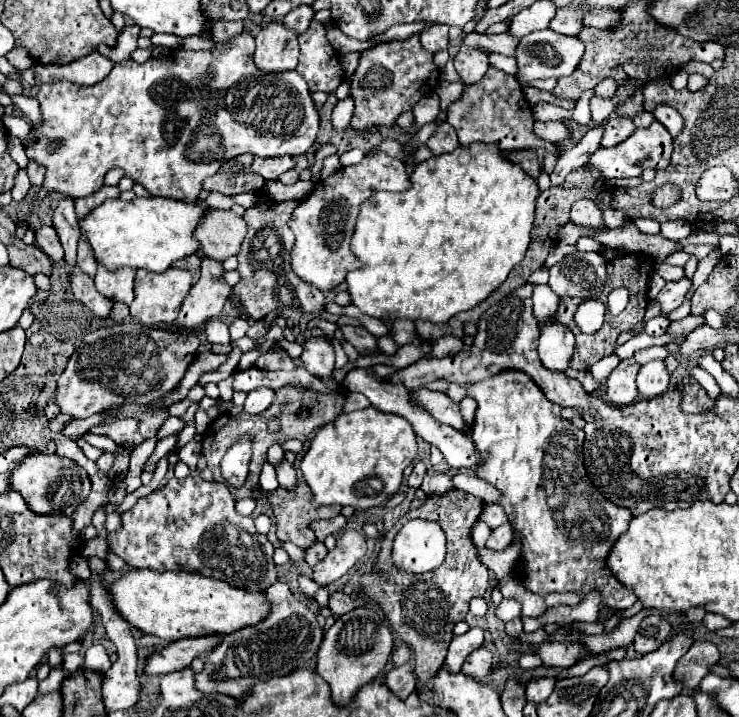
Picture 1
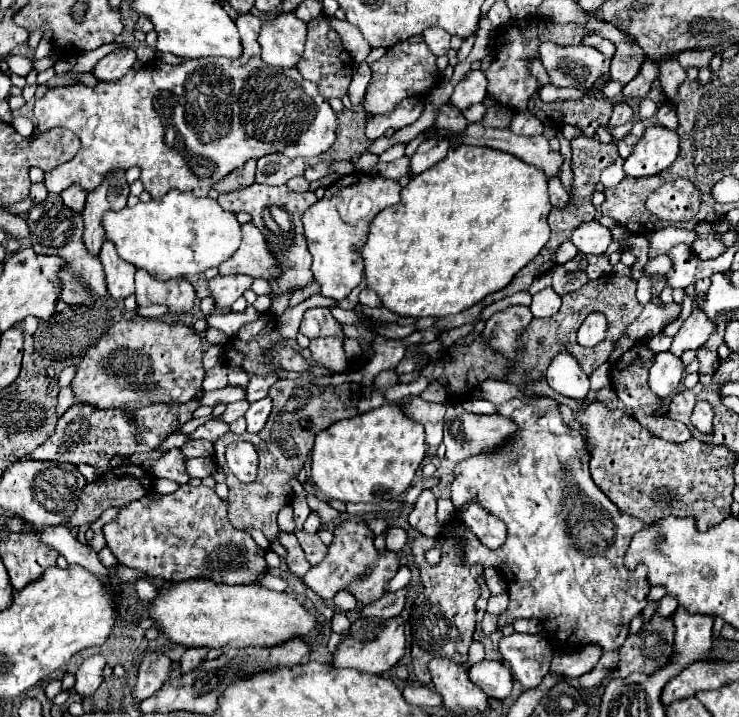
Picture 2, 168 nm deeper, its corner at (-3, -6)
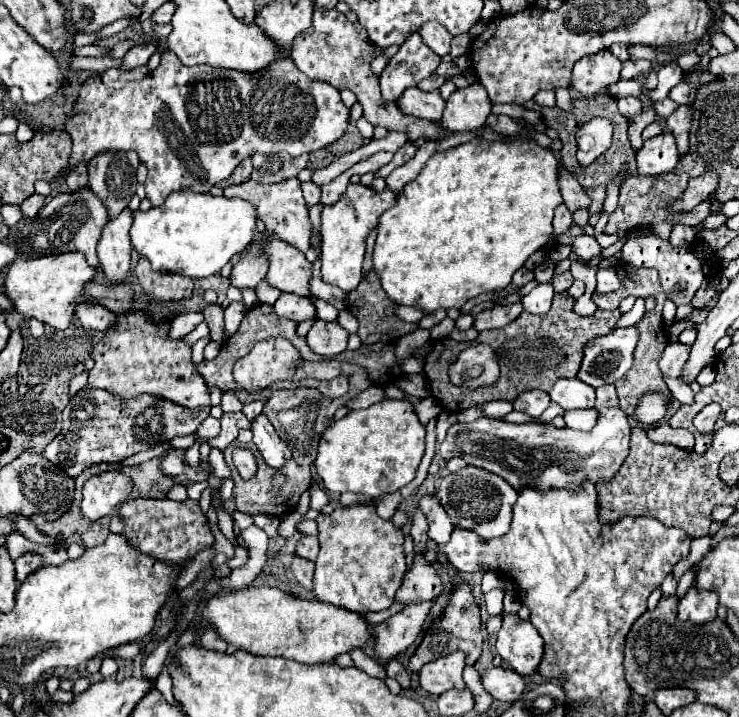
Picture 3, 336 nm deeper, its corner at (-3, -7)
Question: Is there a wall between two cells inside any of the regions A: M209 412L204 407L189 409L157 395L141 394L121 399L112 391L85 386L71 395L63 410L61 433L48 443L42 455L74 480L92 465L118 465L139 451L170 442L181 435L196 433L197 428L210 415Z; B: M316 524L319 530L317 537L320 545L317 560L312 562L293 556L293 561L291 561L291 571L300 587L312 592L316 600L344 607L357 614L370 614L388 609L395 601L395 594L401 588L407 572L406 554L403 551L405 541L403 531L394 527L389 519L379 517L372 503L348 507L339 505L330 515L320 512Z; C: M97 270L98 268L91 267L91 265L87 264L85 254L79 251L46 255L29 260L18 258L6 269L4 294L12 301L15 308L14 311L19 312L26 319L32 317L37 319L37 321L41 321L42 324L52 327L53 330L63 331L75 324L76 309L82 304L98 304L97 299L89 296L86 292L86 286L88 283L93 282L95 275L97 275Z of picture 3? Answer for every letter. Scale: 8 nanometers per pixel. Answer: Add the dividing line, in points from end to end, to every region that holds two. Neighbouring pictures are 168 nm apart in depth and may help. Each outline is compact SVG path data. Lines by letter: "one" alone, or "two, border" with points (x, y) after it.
A: one
B: two, border (314, 562), (313, 577), (312, 592)
C: one

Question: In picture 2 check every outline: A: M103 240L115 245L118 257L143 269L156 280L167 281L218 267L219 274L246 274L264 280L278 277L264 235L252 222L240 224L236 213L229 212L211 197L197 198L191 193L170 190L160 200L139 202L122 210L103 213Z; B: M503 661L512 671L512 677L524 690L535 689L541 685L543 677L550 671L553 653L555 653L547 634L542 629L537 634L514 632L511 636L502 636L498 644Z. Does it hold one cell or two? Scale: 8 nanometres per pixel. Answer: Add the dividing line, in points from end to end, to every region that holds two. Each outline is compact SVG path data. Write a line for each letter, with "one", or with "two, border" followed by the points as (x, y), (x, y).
A: two, border (241, 224), (239, 226), (240, 242), (238, 246), (229, 257), (217, 266)
B: one

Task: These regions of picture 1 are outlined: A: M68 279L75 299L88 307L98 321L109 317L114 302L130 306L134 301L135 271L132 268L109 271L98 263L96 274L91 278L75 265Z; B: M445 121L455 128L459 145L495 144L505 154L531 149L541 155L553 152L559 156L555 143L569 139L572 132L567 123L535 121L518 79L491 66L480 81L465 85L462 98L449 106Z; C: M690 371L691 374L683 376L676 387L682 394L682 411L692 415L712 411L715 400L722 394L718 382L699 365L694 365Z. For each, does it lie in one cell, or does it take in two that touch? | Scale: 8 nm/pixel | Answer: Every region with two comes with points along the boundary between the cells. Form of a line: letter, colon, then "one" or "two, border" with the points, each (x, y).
A: two, border (93, 278), (95, 287), (113, 302)
B: two, border (535, 121), (532, 130), (545, 141), (554, 143)
C: two, border (689, 375), (703, 388), (714, 400)

